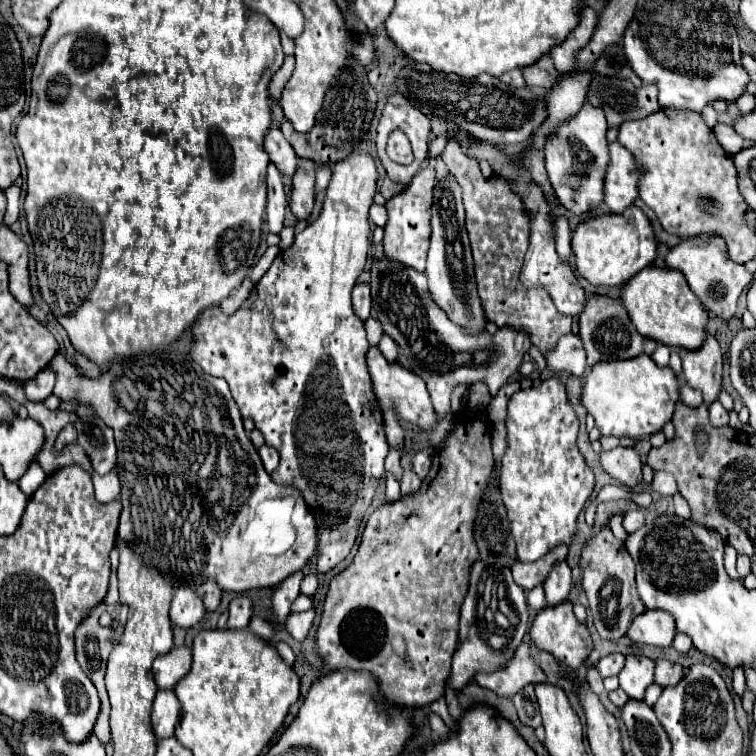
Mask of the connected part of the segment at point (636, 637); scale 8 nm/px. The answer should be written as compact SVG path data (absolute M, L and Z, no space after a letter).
M647 609L641 615L637 615L627 629L627 637L633 643L645 643L655 647L669 647L675 635L675 619L671 619L667 611L655 609Z

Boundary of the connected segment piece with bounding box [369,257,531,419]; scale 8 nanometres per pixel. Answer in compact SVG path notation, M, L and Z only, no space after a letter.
M381 257L377 263L373 263L369 285L373 311L383 325L383 331L391 335L399 347L399 363L409 367L425 381L439 419L449 413L451 393L459 385L469 389L475 381L483 381L487 383L491 395L497 395L509 377L519 371L523 353L529 353L531 349L529 333L523 329L501 327L493 335L489 331L463 331L461 325L455 325L447 313L433 303L427 277L411 271L411 267L403 267L403 263L395 263L395 259Z

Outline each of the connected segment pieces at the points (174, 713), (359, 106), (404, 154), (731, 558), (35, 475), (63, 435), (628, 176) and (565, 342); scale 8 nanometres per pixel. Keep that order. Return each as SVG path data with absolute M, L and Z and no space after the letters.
M159 691L153 701L151 711L151 727L153 735L161 739L169 739L175 731L175 723L179 719L179 701L175 699L173 691Z
M353 59L351 65L339 71L335 83L329 87L323 107L317 113L317 123L313 125L311 133L297 133L293 129L293 123L287 123L287 119L281 121L281 131L299 157L311 159L317 165L321 163L335 165L337 161L345 159L347 153L355 151L359 143L365 141L373 121L375 105L377 105L377 91L371 87L365 67L357 59Z
M401 131L391 133L389 143L387 143L387 155L397 163L411 163L413 161L411 145L409 145L409 139L405 137L405 133L401 133Z
M728 543L725 544L724 566L728 575L733 579L738 579L739 574L736 569L737 552Z
M29 463L27 471L17 479L17 485L21 487L21 491L25 495L33 495L35 487L39 487L39 483L43 483L45 479L45 471L39 467L39 463Z
M67 425L67 427L59 433L59 437L57 437L55 445L53 445L53 451L61 453L61 451L63 451L67 445L71 445L71 443L77 443L77 433L75 433L75 427L73 427L73 425Z
M609 143L609 165L603 179L603 203L611 213L623 213L637 199L637 177L633 155L619 143Z
M569 333L561 337L557 349L547 355L547 367L553 371L567 371L577 377L583 377L587 369L587 353L581 335Z

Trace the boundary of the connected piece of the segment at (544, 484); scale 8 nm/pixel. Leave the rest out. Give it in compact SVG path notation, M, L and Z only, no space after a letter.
M545 379L541 387L517 391L509 399L509 417L507 417L509 449L503 457L503 469L501 469L501 499L507 511L507 521L511 525L511 535L517 545L519 561L535 561L559 543L569 545L577 529L577 515L581 513L581 509L585 507L595 489L595 475L587 467L575 443L577 429L579 429L577 415L567 403L567 393L563 383L559 383L557 379Z

